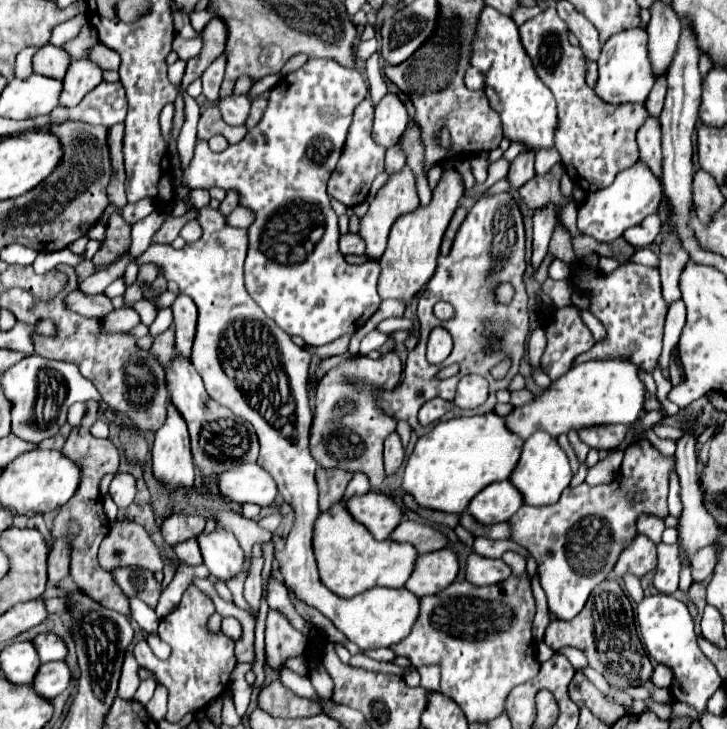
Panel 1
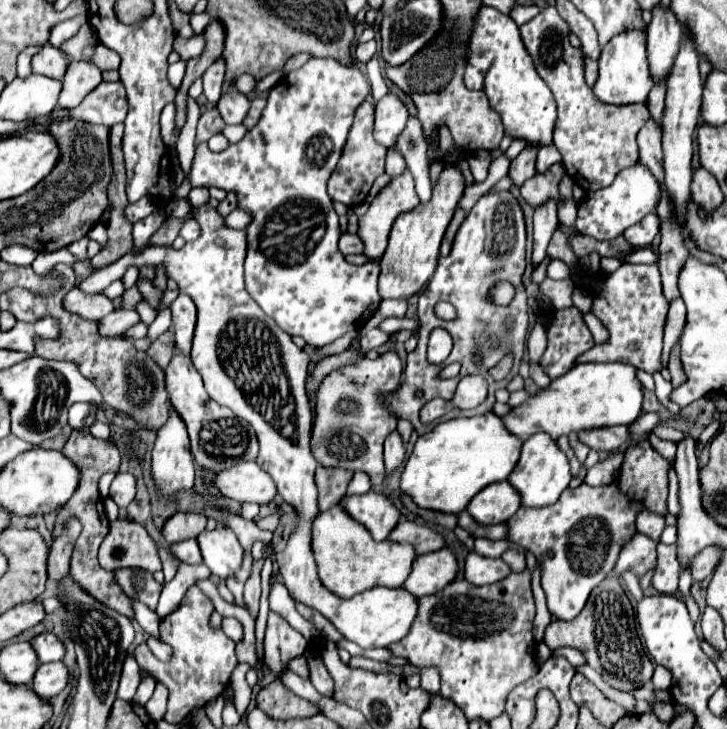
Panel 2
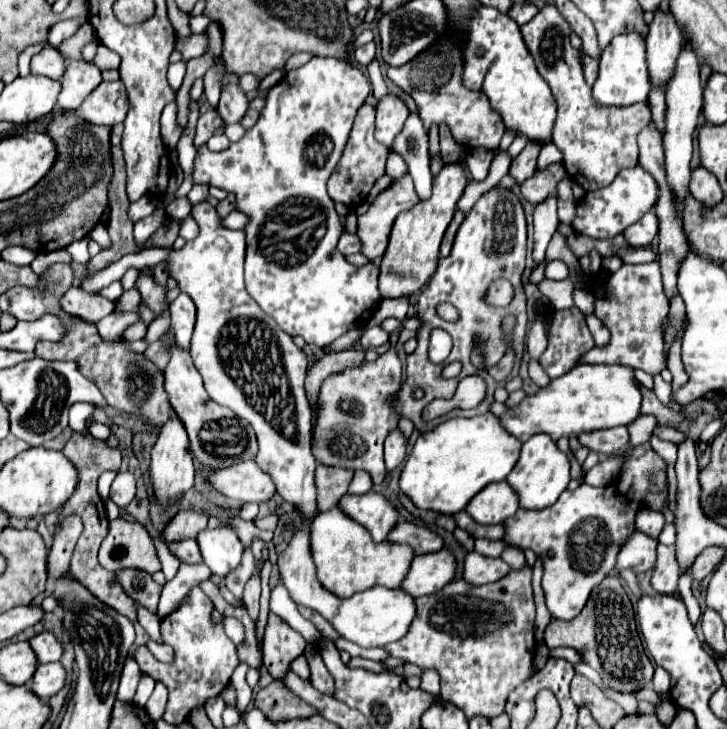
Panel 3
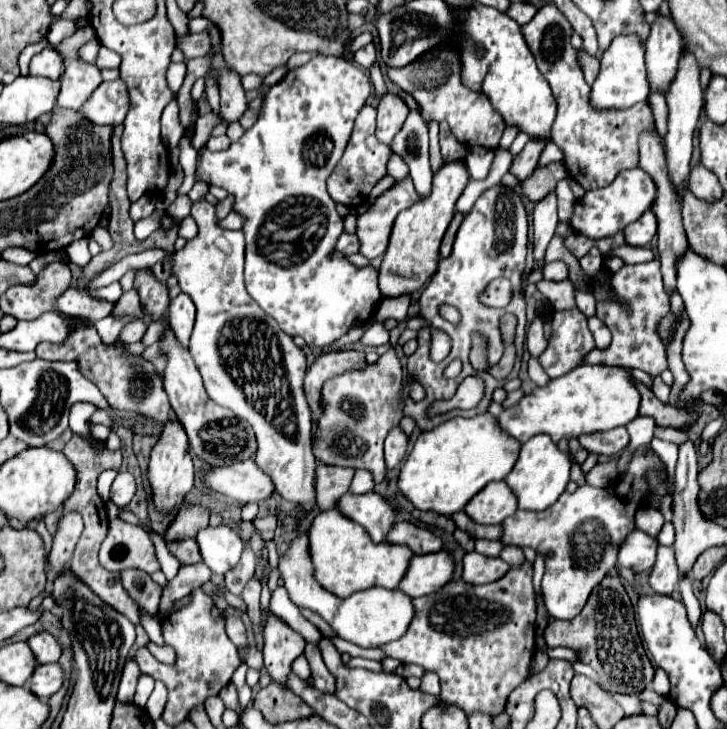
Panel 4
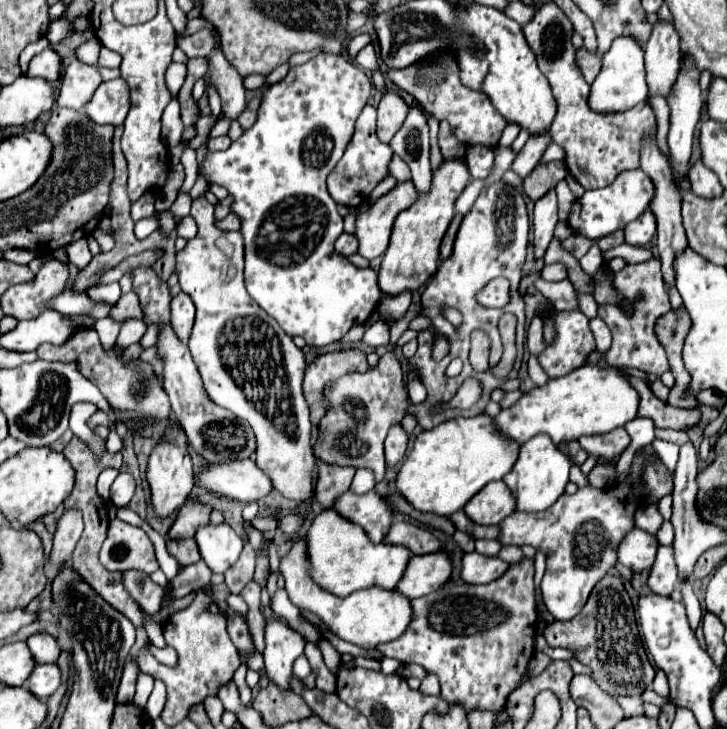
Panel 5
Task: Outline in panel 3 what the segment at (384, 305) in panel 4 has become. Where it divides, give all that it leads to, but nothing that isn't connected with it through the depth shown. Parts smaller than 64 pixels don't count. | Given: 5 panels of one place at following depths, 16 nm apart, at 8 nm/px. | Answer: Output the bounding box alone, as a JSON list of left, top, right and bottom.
[368,298,408,328]

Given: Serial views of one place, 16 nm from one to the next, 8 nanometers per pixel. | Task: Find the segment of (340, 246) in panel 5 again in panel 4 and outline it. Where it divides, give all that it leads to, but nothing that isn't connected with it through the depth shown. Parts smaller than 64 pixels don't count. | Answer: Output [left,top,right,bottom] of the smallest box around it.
[336,232,360,256]

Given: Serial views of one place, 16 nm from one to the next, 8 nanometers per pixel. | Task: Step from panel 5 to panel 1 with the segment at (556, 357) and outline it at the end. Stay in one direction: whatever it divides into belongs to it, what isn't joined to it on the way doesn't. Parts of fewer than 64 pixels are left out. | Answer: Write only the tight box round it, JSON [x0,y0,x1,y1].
[540,306,594,380]

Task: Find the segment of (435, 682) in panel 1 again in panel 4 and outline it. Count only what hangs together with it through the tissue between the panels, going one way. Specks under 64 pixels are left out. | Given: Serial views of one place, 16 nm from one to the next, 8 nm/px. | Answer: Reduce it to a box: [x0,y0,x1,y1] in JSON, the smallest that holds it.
[420,672,440,696]

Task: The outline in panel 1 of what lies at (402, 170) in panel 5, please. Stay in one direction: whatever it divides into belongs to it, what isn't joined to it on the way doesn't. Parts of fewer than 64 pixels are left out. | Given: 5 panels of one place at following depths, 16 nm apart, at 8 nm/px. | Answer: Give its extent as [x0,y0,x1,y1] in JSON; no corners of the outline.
[386,146,404,174]

